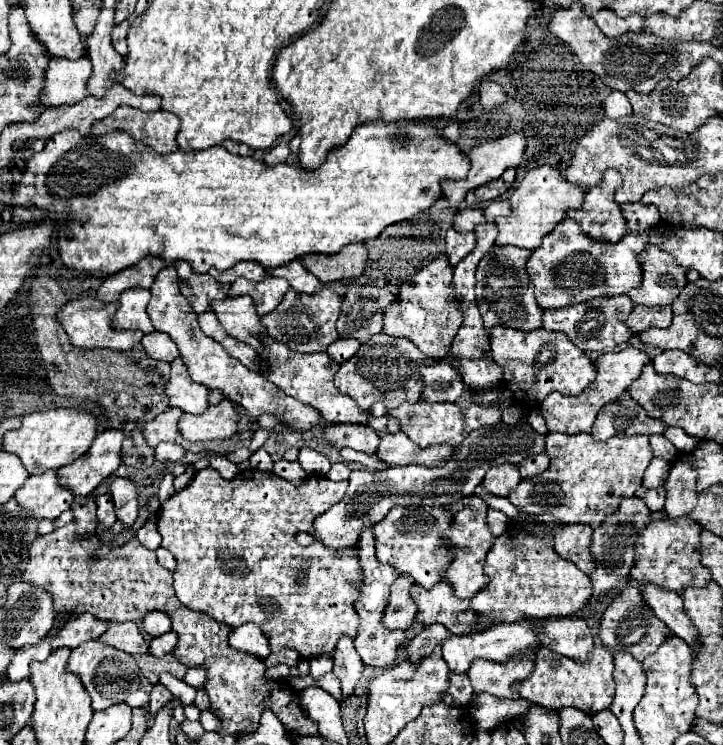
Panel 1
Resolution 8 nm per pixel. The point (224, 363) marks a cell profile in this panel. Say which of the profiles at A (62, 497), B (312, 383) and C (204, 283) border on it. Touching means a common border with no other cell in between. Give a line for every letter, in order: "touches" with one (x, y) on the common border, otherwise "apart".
A: apart
B: touches (291, 395)
C: touches (181, 292)

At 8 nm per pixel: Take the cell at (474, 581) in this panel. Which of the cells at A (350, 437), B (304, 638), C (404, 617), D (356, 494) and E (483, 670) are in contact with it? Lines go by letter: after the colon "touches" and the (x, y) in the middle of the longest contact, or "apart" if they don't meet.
A: apart
B: apart
C: apart
D: touches (459, 499)
E: apart

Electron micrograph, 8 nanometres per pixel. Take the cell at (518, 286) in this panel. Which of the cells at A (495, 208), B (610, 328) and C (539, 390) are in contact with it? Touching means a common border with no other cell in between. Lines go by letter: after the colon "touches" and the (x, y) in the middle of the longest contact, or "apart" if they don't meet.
A: apart
B: touches (541, 318)
C: touches (513, 328)

